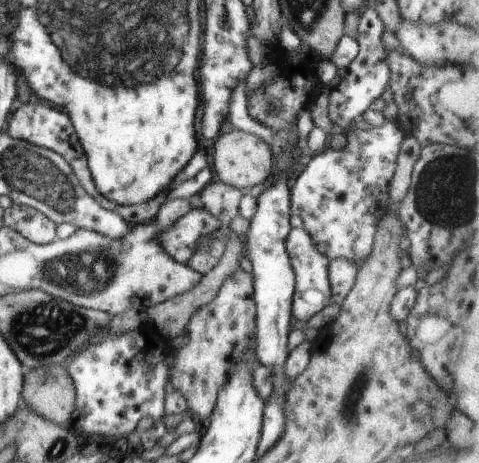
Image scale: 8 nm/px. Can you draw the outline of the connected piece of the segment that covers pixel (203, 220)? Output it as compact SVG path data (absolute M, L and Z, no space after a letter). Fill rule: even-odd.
M204 206L192 208L170 228L164 228L158 236L158 242L172 260L186 264L192 258L192 254L196 254L200 238L214 233L221 227L220 218L214 218Z

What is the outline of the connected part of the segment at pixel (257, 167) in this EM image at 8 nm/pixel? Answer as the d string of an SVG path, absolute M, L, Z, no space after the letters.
M235 127L228 132L221 132L218 135L218 140L213 144L214 156L212 156L212 167L216 176L222 182L235 186L241 191L246 192L262 184L272 170L272 150L270 146L260 137L248 132L243 132Z

